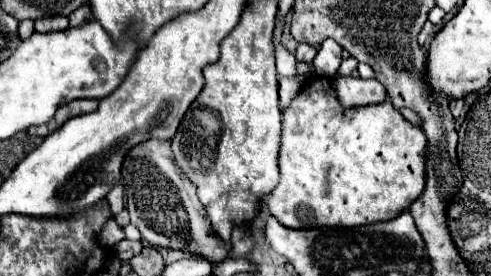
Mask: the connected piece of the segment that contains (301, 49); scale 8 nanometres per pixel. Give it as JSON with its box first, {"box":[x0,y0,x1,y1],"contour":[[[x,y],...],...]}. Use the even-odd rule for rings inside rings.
{"box":[296,44,316,62],"contour":[[[300,44],[296,50],[296,60],[298,62],[312,62],[316,56],[316,48],[310,44]]]}

